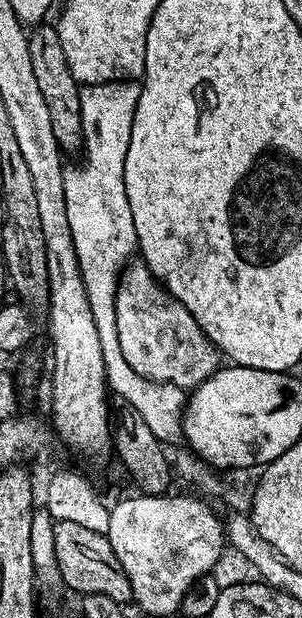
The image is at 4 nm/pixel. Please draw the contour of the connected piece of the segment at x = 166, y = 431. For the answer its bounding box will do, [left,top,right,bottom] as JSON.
[63,80,185,443]

